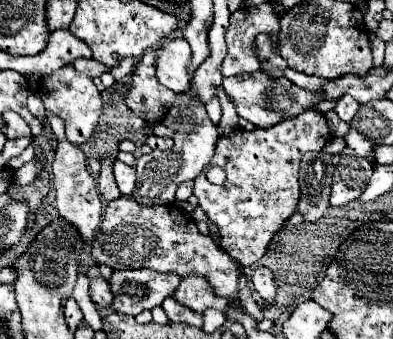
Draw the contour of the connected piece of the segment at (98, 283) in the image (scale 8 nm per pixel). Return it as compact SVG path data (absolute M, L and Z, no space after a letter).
M92 267L86 275L88 275L88 279L90 279L90 297L92 297L92 301L94 301L98 307L102 307L102 309L112 307L114 295L112 295L112 291L110 291L108 281L104 281L104 277L100 277L98 267Z

